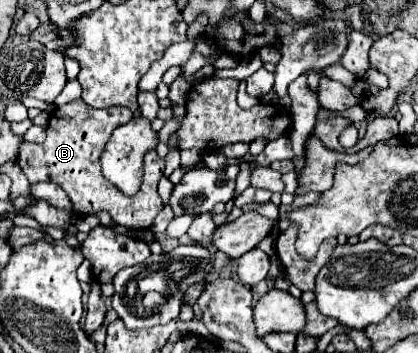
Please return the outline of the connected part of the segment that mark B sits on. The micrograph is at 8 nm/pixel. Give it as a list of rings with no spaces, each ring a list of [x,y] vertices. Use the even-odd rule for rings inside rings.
[[[82,98],[72,100],[60,108],[56,108],[50,116],[48,124],[48,136],[42,144],[32,144],[22,140],[18,148],[18,164],[26,178],[36,184],[42,180],[56,182],[64,188],[68,198],[72,200],[76,214],[86,216],[98,210],[104,210],[112,216],[116,224],[126,224],[130,230],[148,230],[158,216],[158,212],[164,208],[164,202],[158,194],[158,182],[164,176],[165,161],[160,158],[155,150],[151,150],[144,157],[144,176],[140,190],[136,196],[124,196],[116,190],[100,172],[100,154],[104,150],[104,144],[112,136],[112,130],[124,122],[132,120],[132,112],[124,106],[112,106],[106,110],[98,110],[88,106]]]

